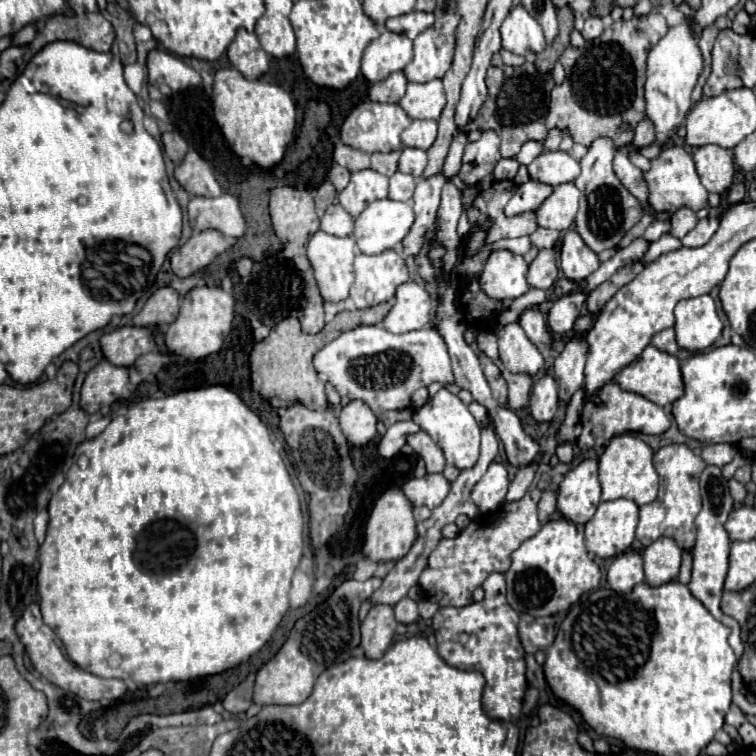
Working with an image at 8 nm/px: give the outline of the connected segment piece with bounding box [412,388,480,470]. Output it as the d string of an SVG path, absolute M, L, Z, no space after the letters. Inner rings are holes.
M440 388L422 408L418 408L414 412L412 420L424 432L428 432L428 436L432 436L432 440L436 440L436 444L440 444L446 464L456 466L458 470L472 468L476 464L478 454L480 454L480 426L478 426L476 418L470 414L468 406L456 394L452 394L446 388Z

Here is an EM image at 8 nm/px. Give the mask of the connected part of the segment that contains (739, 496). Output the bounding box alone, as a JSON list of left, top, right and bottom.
[730,480,746,506]

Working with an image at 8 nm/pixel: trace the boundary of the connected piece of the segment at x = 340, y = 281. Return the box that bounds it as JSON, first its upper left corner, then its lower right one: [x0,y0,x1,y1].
[308,230,356,302]

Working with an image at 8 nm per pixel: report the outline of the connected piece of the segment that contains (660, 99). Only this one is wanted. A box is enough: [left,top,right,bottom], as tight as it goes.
[646,18,704,144]

